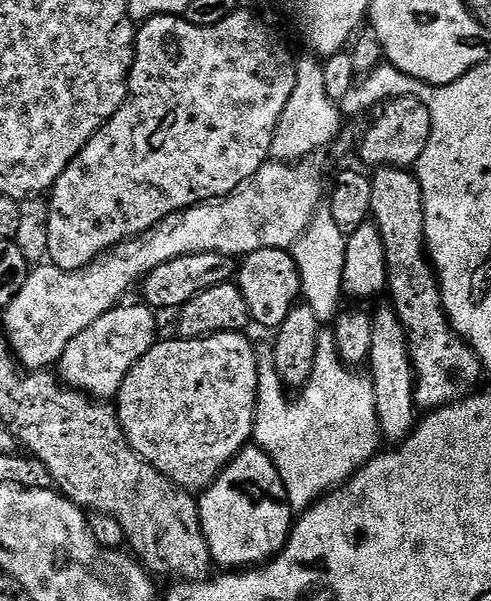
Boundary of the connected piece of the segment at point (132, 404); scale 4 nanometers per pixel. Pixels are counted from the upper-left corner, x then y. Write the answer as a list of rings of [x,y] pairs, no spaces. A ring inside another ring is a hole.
[[[221,332],[215,336],[203,336],[200,340],[173,338],[174,340],[166,340],[163,344],[162,341],[155,343],[154,347],[148,350],[148,354],[144,354],[144,358],[140,358],[136,362],[136,366],[132,366],[132,370],[124,378],[122,389],[118,391],[116,397],[118,421],[122,427],[122,433],[126,436],[127,442],[130,443],[130,447],[146,463],[154,467],[161,476],[166,476],[179,488],[187,490],[195,490],[194,488],[205,490],[209,488],[218,477],[218,473],[234,459],[234,455],[251,443],[254,435],[254,404],[258,401],[259,353],[254,352],[248,337],[249,335],[240,332]]]

